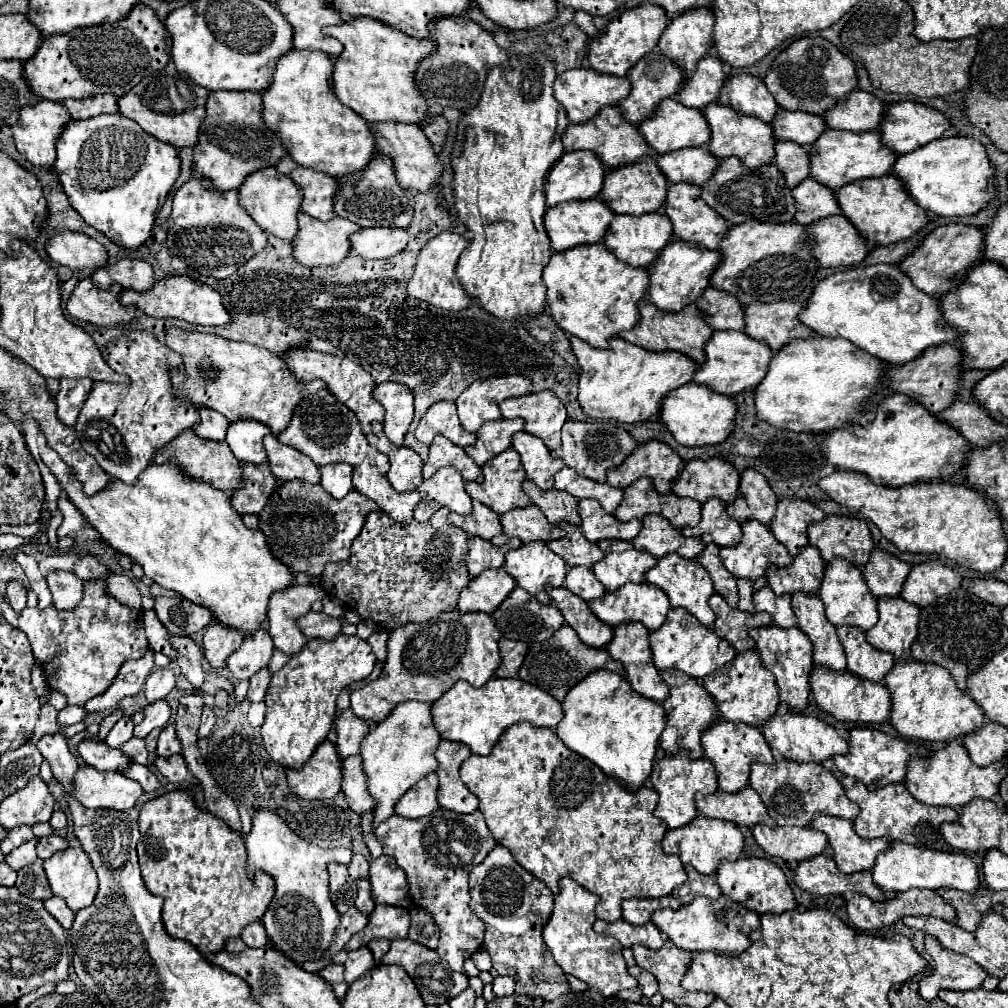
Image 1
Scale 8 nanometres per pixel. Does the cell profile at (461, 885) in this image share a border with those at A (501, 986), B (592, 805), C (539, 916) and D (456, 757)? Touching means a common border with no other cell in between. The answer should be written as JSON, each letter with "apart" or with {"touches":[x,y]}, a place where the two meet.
{"A":"apart","B":{"touches":[487,825]},"C":{"touches":[470,896]},"D":{"touches":[457,812]}}

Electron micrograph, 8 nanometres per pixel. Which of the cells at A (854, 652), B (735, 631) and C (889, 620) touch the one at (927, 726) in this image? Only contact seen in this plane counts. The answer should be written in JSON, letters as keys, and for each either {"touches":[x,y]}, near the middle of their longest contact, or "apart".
{"A":{"touches":[888,671]},"B":"apart","C":{"touches":[903,659]}}

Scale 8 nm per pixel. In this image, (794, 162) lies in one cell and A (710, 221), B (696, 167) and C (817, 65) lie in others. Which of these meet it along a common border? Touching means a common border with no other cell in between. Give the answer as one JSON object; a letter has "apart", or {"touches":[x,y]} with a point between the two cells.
{"A":"apart","B":"apart","C":"apart"}

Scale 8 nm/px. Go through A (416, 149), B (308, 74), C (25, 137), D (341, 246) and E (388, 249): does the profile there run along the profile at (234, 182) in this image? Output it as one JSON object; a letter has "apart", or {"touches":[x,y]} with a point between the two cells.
{"A":"apart","B":{"touches":[270,127]},"C":"apart","D":"apart","E":"apart"}

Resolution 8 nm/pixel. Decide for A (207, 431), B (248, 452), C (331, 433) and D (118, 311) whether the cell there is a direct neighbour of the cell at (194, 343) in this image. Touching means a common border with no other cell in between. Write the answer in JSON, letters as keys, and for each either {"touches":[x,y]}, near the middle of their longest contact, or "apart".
{"A":{"touches":[215,411]},"B":{"touches":[254,420]},"C":{"touches":[297,404]},"D":"apart"}

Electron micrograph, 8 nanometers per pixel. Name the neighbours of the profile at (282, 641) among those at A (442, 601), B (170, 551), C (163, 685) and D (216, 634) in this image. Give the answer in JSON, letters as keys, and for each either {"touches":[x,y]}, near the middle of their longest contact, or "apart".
{"A":{"touches":[323,588]},"B":{"touches":[268,599]},"C":"apart","D":"apart"}

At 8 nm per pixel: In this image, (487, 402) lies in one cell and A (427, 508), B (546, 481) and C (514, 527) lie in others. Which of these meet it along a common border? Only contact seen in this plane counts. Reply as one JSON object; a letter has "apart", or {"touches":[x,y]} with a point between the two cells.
{"A":"apart","B":"apart","C":"apart"}

